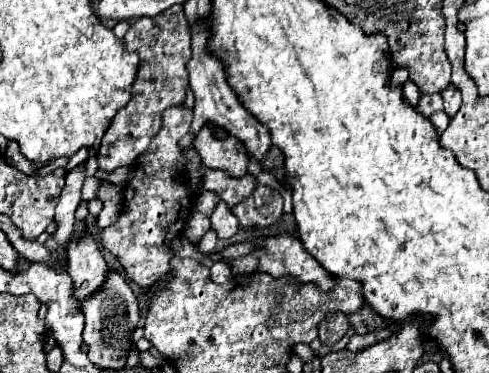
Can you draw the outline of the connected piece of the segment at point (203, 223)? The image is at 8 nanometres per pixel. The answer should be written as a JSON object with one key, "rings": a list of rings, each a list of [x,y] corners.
{"rings":[[[193,211],[187,218],[187,223],[185,223],[185,237],[191,243],[197,243],[207,231],[209,231],[209,217]]]}

